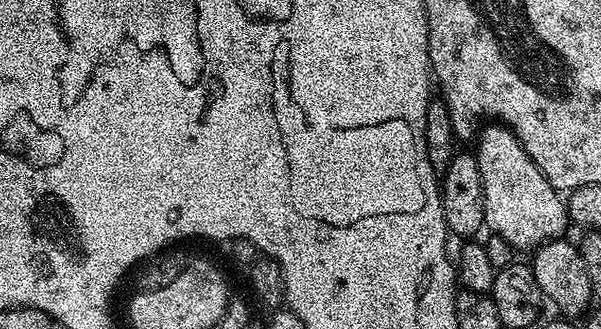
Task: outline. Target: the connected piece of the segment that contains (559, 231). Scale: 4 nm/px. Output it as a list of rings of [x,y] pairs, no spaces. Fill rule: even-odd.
[[[503,125],[488,126],[479,132],[480,144],[474,148],[476,164],[482,173],[487,230],[510,241],[517,252],[531,252],[551,239],[561,238],[565,234],[564,230],[570,227],[570,216],[561,192],[552,187],[538,165],[534,165],[530,153],[526,153],[510,128]]]

